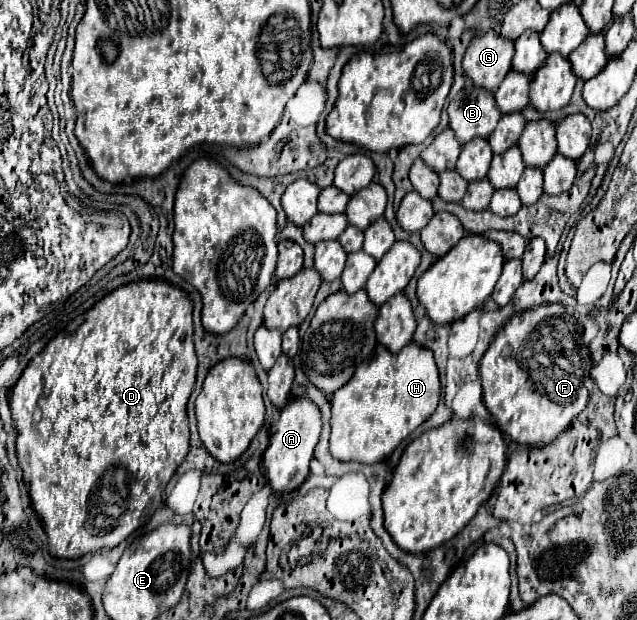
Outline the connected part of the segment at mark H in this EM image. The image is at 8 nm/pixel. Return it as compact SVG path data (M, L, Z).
M408 343L398 355L390 355L382 345L374 349L370 363L362 363L350 383L340 387L332 395L332 417L330 417L330 453L340 461L358 461L358 463L378 463L384 461L402 439L406 439L418 425L422 425L434 411L440 401L440 379L438 367L434 363L432 351Z

